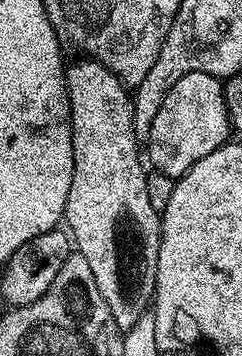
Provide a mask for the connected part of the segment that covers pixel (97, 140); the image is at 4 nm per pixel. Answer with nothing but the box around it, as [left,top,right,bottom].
[63,58,161,330]

